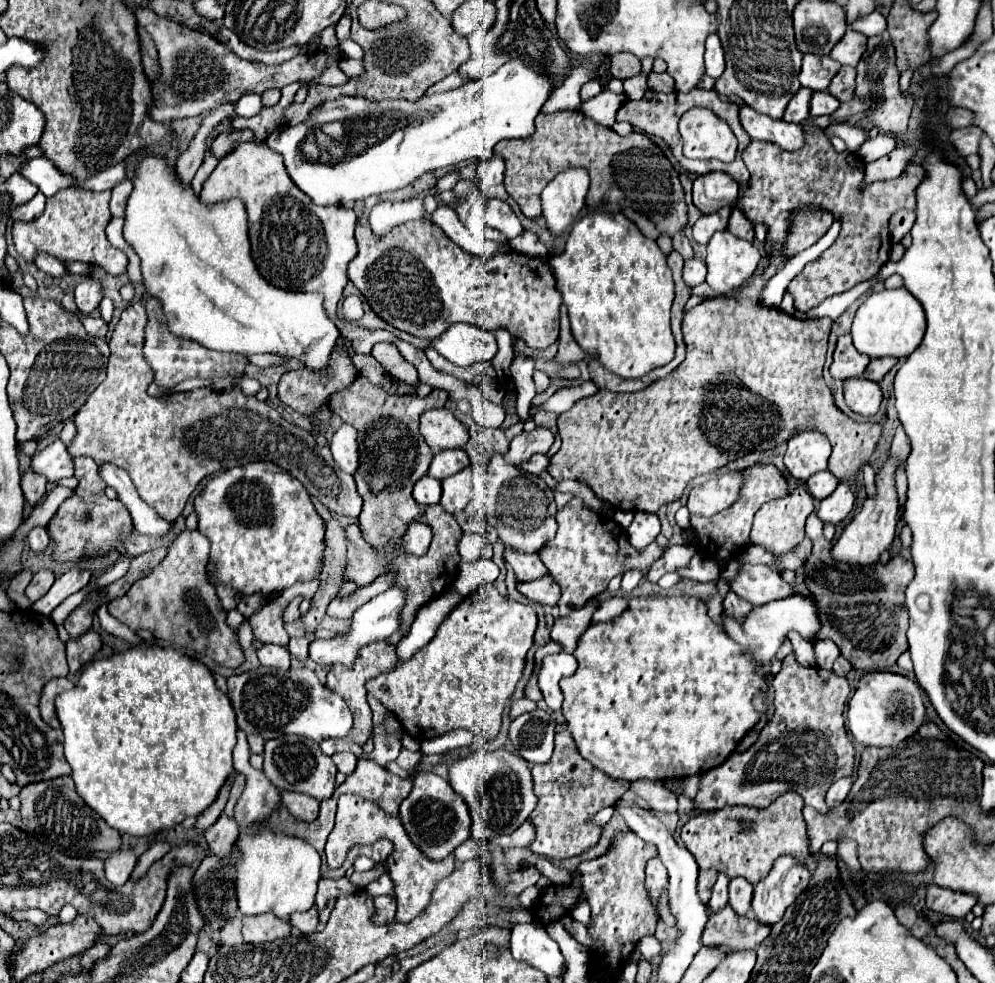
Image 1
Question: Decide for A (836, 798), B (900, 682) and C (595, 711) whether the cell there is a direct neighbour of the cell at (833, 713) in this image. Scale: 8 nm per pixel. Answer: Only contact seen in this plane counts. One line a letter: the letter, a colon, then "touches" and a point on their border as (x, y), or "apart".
A: touches (829, 787)
B: touches (845, 721)
C: touches (719, 764)

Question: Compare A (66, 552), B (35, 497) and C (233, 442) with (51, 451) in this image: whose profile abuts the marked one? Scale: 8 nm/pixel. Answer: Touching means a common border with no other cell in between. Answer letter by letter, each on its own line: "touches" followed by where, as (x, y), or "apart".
A: touches (73, 466)
B: touches (40, 473)
C: touches (68, 451)

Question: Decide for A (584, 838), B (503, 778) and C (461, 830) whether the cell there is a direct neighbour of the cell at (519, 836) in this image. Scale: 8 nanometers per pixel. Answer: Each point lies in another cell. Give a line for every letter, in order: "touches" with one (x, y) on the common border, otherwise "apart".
A: touches (533, 831)
B: touches (509, 833)
C: apart

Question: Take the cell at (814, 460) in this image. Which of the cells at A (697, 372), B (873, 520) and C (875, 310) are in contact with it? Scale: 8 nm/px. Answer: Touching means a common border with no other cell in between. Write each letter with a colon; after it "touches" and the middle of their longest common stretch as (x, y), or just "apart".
A: touches (823, 434)
B: apart
C: apart

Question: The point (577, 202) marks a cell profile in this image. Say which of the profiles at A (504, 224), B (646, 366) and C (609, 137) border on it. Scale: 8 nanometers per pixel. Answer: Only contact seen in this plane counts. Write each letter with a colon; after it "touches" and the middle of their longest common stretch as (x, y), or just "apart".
A: apart
B: touches (575, 220)
C: touches (556, 176)

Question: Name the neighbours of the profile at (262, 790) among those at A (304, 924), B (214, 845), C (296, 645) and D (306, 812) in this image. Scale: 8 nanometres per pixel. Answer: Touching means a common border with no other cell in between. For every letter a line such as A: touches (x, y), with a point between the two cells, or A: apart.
A: touches (301, 911)
B: touches (237, 835)
C: apart
D: touches (281, 799)

